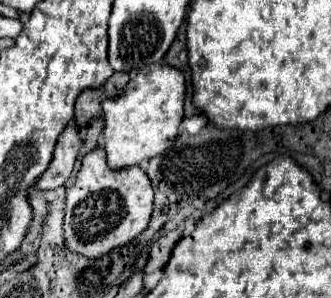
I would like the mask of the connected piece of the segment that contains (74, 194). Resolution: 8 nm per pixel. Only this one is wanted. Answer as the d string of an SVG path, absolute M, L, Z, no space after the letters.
M102 149L90 151L82 159L82 167L76 175L76 183L66 191L66 207L64 207L64 245L66 249L80 253L90 259L98 259L118 247L128 245L134 237L138 237L150 223L152 215L152 197L154 191L150 187L150 179L140 167L126 167L122 171L110 171L106 167L106 153Z

